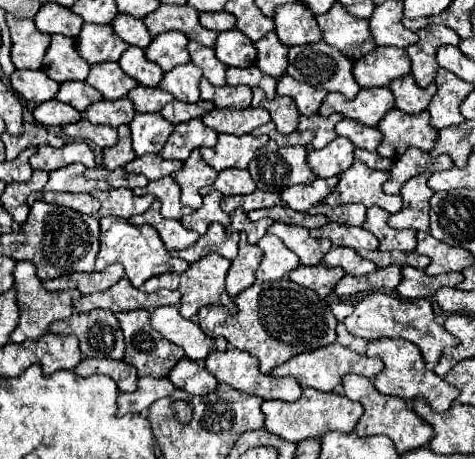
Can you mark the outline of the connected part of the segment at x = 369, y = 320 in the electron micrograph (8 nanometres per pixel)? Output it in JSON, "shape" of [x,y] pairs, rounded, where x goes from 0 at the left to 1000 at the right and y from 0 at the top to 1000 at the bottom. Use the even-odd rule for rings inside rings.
{"shape":[[[777,638],[747,669],[747,678],[722,699],[722,708],[739,730],[760,734],[768,743],[789,743],[789,739],[806,739],[806,734],[865,743],[882,756],[882,765],[886,765],[886,773],[903,800],[920,795],[937,756],[962,752],[958,734],[949,734],[949,725],[941,725],[937,712],[916,699],[912,669],[899,651],[853,656],[853,651],[832,651],[823,643],[811,643],[811,638]]]}

